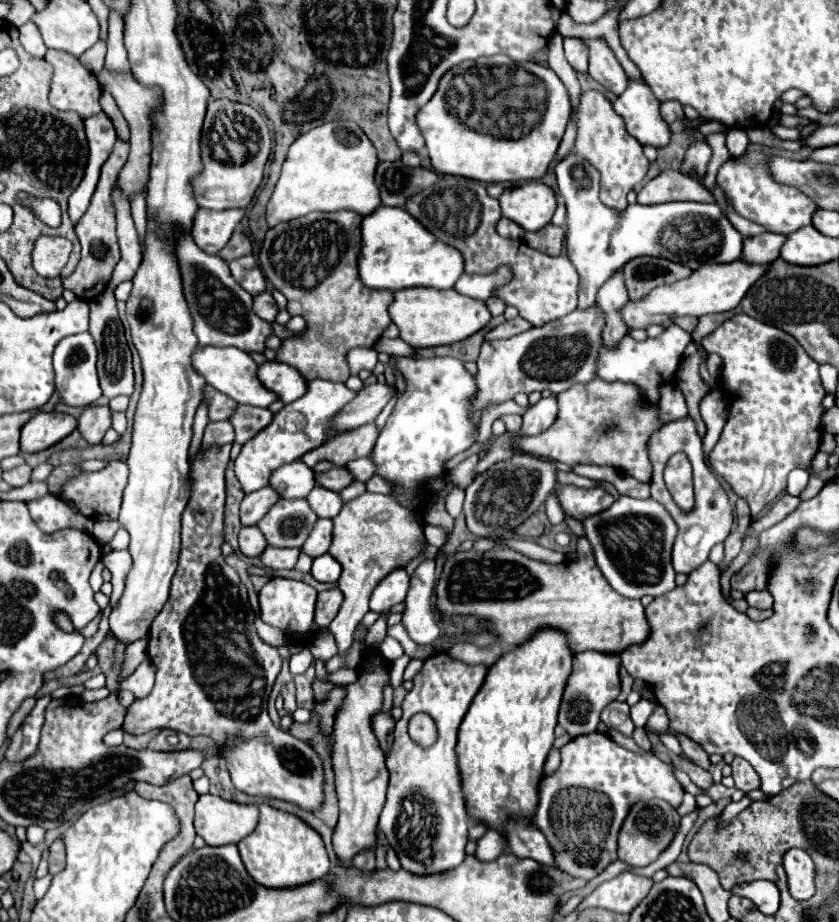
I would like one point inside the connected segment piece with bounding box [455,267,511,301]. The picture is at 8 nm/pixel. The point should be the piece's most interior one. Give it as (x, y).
(480, 287)

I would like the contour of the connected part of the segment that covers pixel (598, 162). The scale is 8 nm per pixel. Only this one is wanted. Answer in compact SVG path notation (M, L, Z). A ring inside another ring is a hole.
M599 91L581 93L571 121L577 125L573 153L589 161L601 173L601 201L607 207L625 209L627 193L647 175L649 169L649 159L643 155L641 143L627 133L621 115L617 115L613 103Z

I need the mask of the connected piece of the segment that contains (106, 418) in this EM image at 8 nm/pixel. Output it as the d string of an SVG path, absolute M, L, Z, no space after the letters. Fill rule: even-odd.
M91 405L85 407L85 411L79 417L77 431L83 435L83 439L91 445L101 443L103 435L111 429L111 407L109 405Z

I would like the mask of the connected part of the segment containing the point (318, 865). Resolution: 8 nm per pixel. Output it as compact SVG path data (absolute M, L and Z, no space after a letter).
M261 805L259 811L261 815L257 827L237 845L245 869L253 881L265 885L267 889L301 887L313 881L321 881L331 869L331 861L321 837L307 823L289 813L271 809L269 805Z

